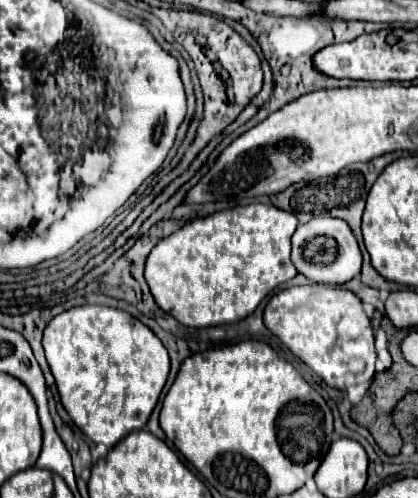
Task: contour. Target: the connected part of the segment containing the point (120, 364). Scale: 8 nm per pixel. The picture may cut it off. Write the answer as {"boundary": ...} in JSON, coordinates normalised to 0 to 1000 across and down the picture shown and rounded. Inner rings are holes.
{"boundary":[[[184,614],[132,635],[103,667],[103,699],[146,807],[179,855],[222,888],[270,900],[309,867],[342,863],[376,815],[385,783],[404,755],[404,711],[385,683],[328,639],[294,622],[256,614]]]}

